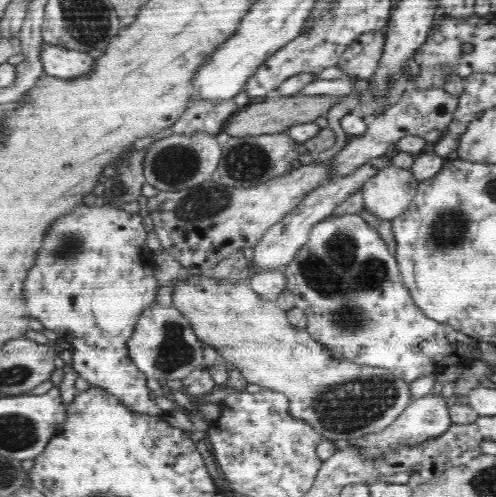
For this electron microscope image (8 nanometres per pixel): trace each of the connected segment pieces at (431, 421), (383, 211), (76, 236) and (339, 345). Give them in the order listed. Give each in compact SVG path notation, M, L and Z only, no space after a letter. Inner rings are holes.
M428 393L422 398L413 400L411 404L406 406L406 410L402 412L400 416L390 426L387 426L384 431L368 434L358 441L351 441L350 445L360 449L360 453L366 457L366 459L372 459L372 461L391 451L392 449L398 449L400 446L416 446L416 444L424 444L432 438L444 434L448 427L452 426L452 419L450 418L448 403L446 399L440 395L440 393Z
M390 165L362 185L364 207L378 218L391 221L412 204L418 185L411 170Z
M80 204L76 210L72 210L68 216L60 218L46 234L46 240L44 240L44 246L38 254L38 260L36 260L36 266L30 270L28 274L28 280L24 284L24 298L26 298L26 308L28 312L38 319L42 325L48 328L48 331L56 330L56 332L64 332L60 334L60 338L69 338L74 336L74 339L80 340L80 344L77 346L77 340L68 340L72 343L72 356L69 357L72 362L74 371L76 371L79 377L86 379L91 386L97 386L105 391L108 391L112 396L116 397L117 400L120 400L121 404L132 410L132 412L148 414L153 417L165 416L167 412L161 410L156 401L150 398L150 389L146 383L147 377L133 365L133 361L129 358L128 349L125 348L126 343L129 342L129 339L132 337L134 328L138 323L140 316L144 310L147 310L152 304L157 303L156 294L158 288L160 288L160 283L158 279L154 278L154 266L153 266L153 254L149 250L148 245L146 245L146 230L142 225L142 217L139 213L137 214L128 214L124 210L114 210L114 208L88 208L84 204Z
M359 214L342 216L330 215L318 222L318 224L312 226L308 232L308 239L305 240L304 246L299 248L297 254L288 266L286 266L284 273L287 278L286 288L292 291L292 295L295 298L295 308L302 310L307 317L307 328L305 330L312 336L313 341L324 345L335 358L354 362L356 365L367 365L387 369L393 376L408 383L416 380L416 378L420 378L420 376L430 376L430 374L434 374L434 372L442 373L442 368L448 368L448 366L442 366L442 364L466 364L467 368L474 362L471 350L479 350L477 340L468 338L466 334L452 329L452 326L442 325L440 322L433 321L417 309L417 306L413 303L413 299L410 298L408 289L404 288L404 285L401 284L400 271L395 257L388 251L388 247L380 235L378 235L378 231L368 225L366 220L360 217Z

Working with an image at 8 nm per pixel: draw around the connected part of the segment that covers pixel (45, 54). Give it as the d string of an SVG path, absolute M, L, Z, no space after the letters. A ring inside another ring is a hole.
M42 44L41 61L45 75L61 80L78 80L91 74L96 66L96 58L88 53L68 50L59 46Z

